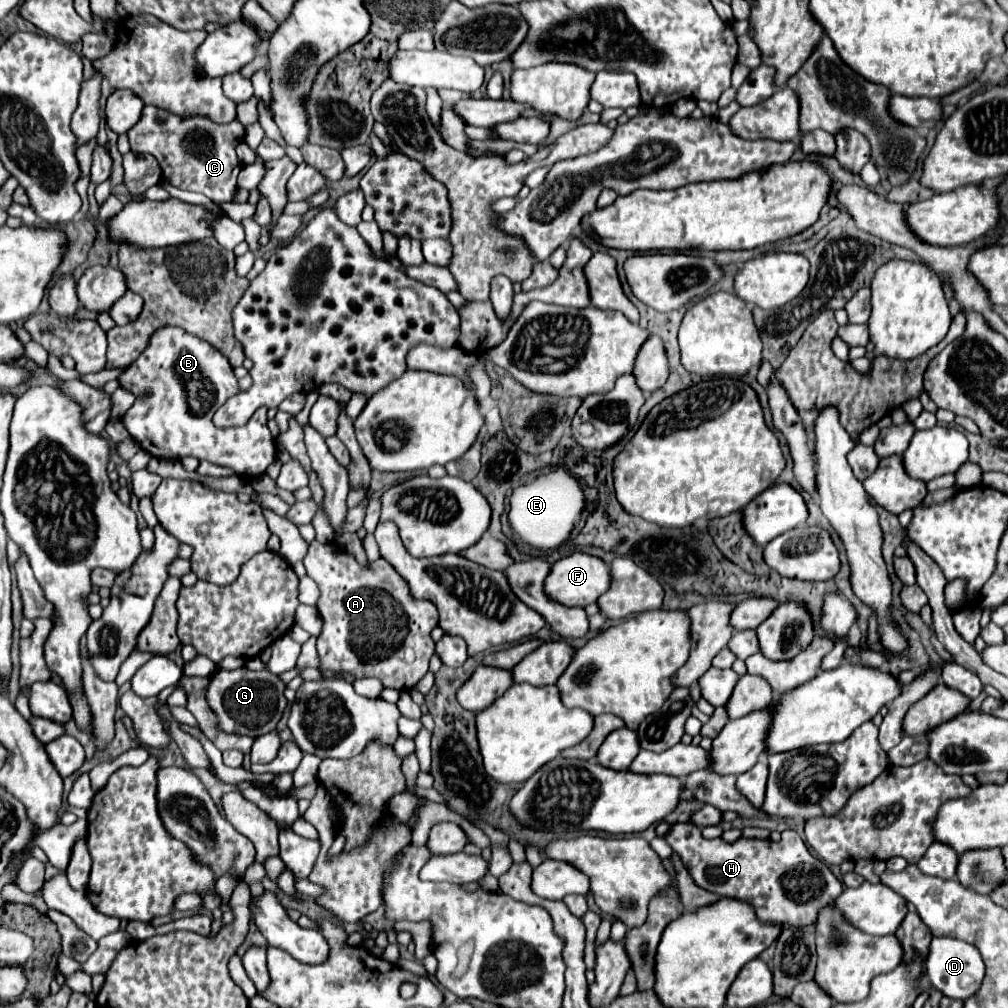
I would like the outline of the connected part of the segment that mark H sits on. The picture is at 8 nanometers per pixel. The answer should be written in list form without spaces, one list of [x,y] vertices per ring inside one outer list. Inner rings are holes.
[[[675,823],[665,833],[665,841],[673,847],[701,889],[751,903],[761,921],[805,927],[815,923],[817,911],[823,905],[833,903],[843,891],[841,881],[827,869],[825,863],[807,851],[803,839],[793,829],[785,829],[779,843],[771,839],[761,841],[745,837],[735,843],[727,843],[721,837],[705,839],[699,827],[691,823]]]

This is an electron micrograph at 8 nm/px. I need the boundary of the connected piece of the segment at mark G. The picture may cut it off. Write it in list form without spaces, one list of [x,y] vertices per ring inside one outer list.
[[[245,667],[235,671],[217,671],[211,675],[211,685],[207,689],[207,701],[215,715],[219,715],[219,727],[227,733],[239,733],[257,737],[273,731],[287,707],[285,699],[287,685],[271,671],[249,671]]]

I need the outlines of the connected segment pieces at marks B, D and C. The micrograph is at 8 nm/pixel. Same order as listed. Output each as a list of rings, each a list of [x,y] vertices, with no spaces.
[[[163,327],[119,381],[137,397],[123,417],[127,431],[149,455],[161,459],[191,455],[229,467],[241,477],[259,477],[275,461],[275,439],[267,429],[267,407],[259,409],[243,427],[219,429],[213,425],[215,411],[241,389],[227,357],[207,341],[179,327]]]
[[[935,937],[931,941],[931,949],[927,955],[927,977],[931,985],[937,991],[941,991],[945,997],[959,1001],[973,997],[981,987],[983,975],[985,975],[985,965],[983,959],[979,957],[979,951],[973,945],[951,937]]]
[[[147,105],[139,123],[127,135],[133,151],[151,153],[159,161],[163,177],[171,179],[171,185],[203,193],[213,201],[231,201],[235,197],[237,175],[241,171],[235,147],[245,135],[245,127],[237,119],[231,123],[215,123],[209,117],[179,117]]]

